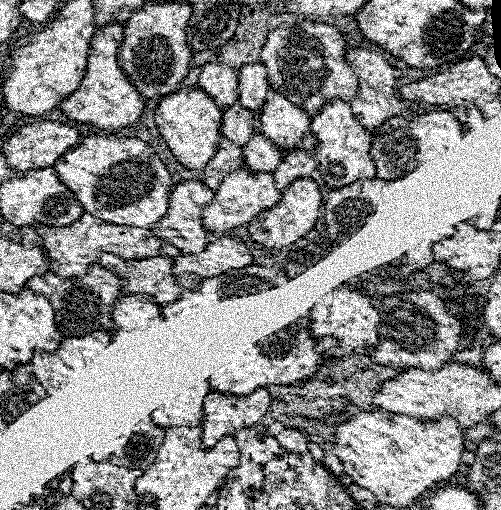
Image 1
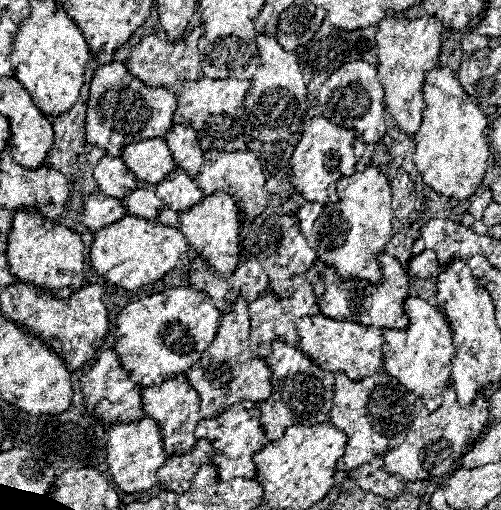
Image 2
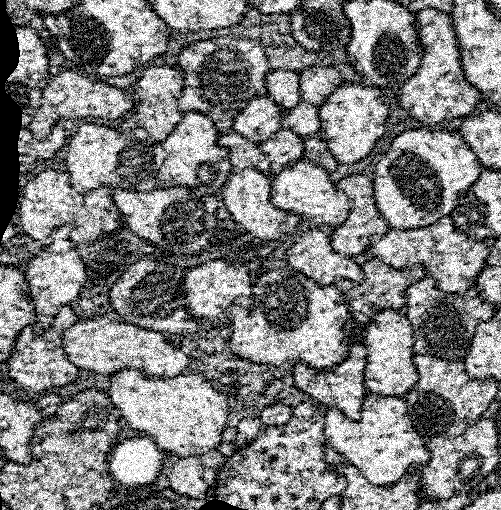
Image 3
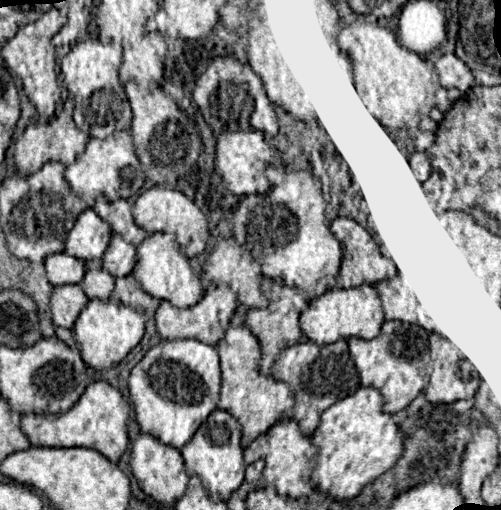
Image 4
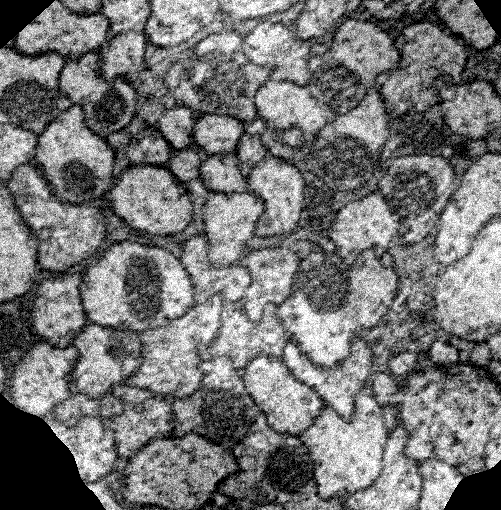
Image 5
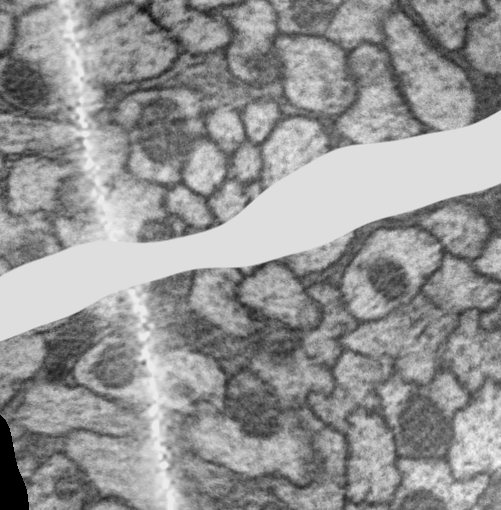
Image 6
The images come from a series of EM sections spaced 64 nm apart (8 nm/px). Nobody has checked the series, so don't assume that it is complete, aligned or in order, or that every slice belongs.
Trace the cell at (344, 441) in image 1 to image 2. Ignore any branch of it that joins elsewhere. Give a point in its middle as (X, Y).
(451, 154)

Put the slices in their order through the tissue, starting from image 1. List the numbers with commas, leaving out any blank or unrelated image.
1, 4, 3, 5, 6, 2

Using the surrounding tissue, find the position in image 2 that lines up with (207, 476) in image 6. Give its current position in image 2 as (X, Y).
(405, 201)

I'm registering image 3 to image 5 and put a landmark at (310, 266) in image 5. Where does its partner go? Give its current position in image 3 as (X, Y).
(278, 279)

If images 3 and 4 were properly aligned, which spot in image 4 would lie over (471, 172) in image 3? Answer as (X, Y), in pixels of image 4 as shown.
(181, 435)

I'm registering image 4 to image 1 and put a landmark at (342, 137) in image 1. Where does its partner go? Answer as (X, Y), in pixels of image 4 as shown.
(97, 173)

